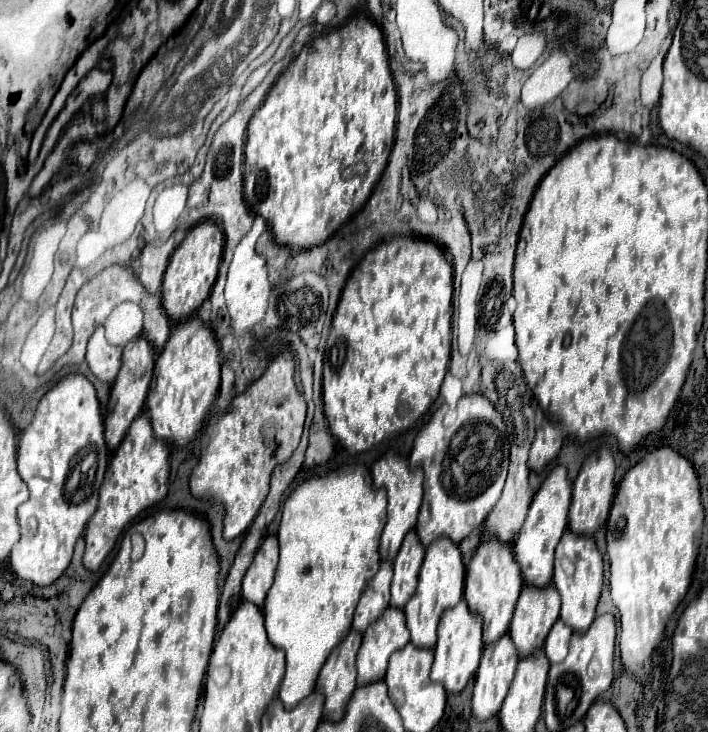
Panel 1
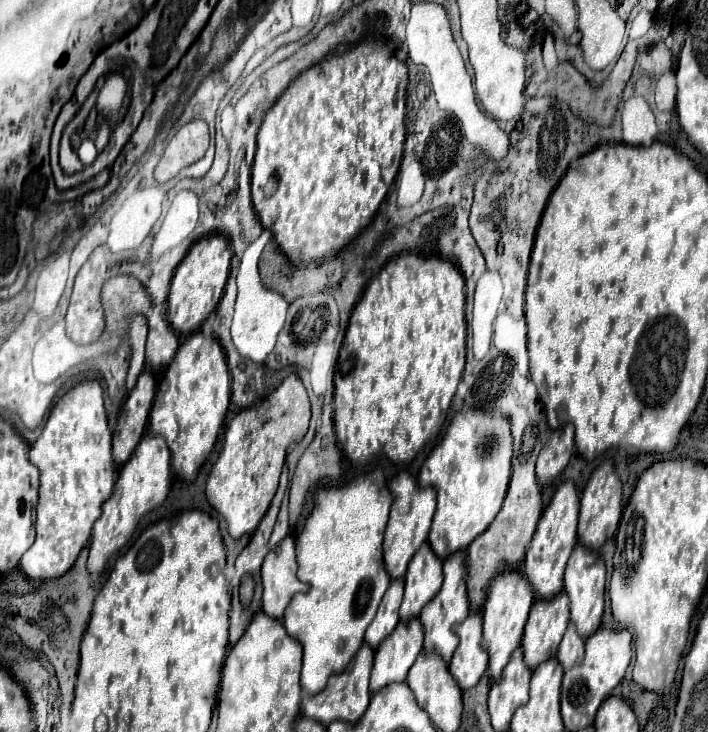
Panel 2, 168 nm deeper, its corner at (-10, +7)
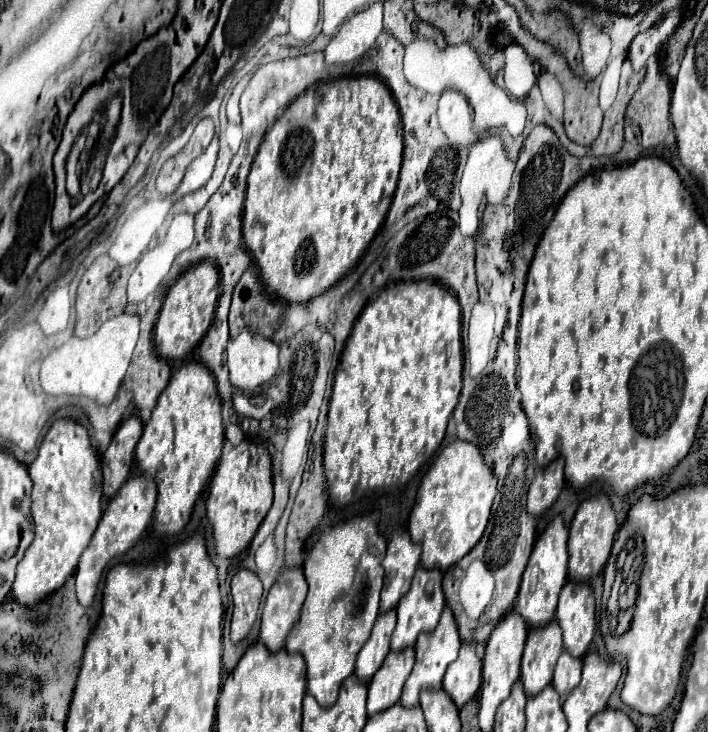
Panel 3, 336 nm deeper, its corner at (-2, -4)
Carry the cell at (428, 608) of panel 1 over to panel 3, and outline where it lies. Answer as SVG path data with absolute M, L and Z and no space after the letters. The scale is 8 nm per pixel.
M446 605L442 615L440 615L440 623L436 625L436 629L420 635L420 639L416 639L416 645L414 645L416 647L416 665L414 665L408 681L404 683L404 691L402 691L402 699L400 699L400 703L404 707L418 705L418 695L420 695L422 689L440 689L442 687L444 671L452 661L456 661L460 643L462 641L460 641L460 635L458 635L456 621L452 619L452 609Z

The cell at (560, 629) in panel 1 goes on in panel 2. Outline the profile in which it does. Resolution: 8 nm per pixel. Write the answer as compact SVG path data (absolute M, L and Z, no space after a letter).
M568 624L568 630L560 642L556 658L560 660L564 670L568 670L568 668L572 668L572 664L580 664L580 660L584 660L584 640L576 634L574 624Z

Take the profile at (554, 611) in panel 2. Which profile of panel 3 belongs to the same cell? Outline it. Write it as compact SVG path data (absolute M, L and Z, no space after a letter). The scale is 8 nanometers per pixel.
M556 619L548 627L532 627L528 631L520 673L526 695L536 695L552 681L552 671L562 651L562 629Z

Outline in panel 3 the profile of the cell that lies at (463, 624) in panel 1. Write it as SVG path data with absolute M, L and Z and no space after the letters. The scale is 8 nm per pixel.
M462 643L458 659L446 669L442 689L452 697L456 707L462 707L466 701L470 701L482 683L480 677L482 661L476 655L476 643Z

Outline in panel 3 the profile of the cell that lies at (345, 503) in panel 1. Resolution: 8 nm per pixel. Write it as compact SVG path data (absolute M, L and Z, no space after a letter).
M372 511L348 521L328 525L320 531L312 549L306 551L302 569L308 581L308 597L300 609L296 625L286 639L288 653L300 653L308 667L306 693L320 705L328 707L336 701L340 683L354 673L354 661L360 647L366 643L372 623L376 621L380 589L382 589L382 559L386 539L378 533L380 513Z

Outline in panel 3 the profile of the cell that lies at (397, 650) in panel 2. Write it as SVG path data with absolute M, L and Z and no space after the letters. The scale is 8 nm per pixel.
M414 647L390 651L368 685L368 715L380 713L400 699L402 685L414 667Z

